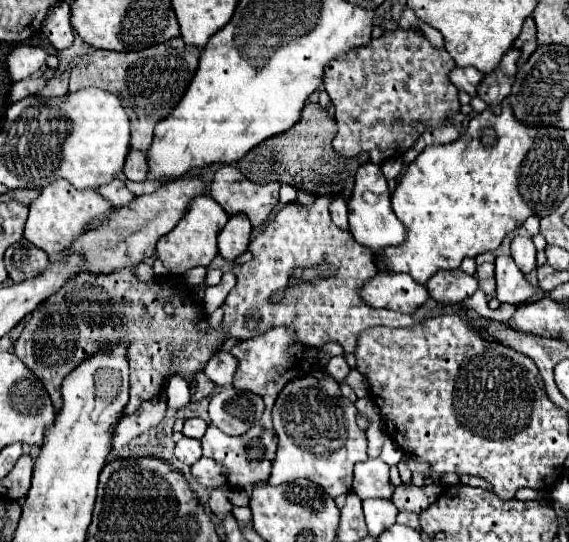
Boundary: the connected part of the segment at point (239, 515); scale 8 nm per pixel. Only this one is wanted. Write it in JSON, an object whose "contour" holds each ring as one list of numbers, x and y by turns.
{"contour":[[242,506,242,508,232,508,232,516,238,520,240,526,248,526,252,522,252,512,248,506]]}

